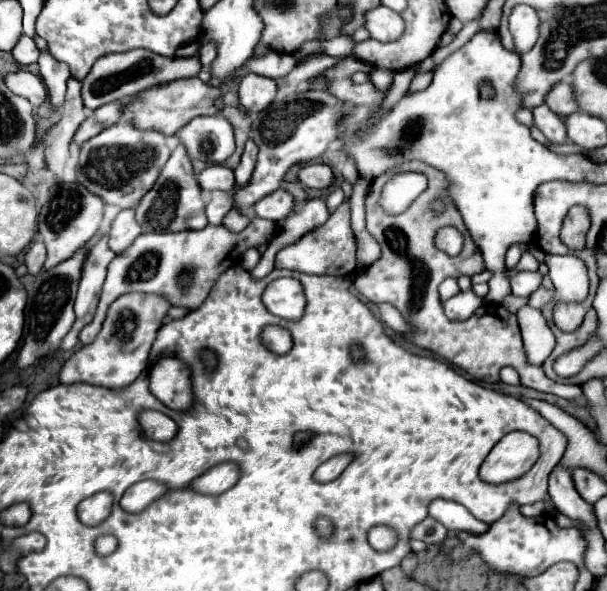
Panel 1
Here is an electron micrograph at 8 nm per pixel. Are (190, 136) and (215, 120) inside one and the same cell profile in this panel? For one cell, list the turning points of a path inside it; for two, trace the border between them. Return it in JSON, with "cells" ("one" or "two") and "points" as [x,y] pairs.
{"cells":"one","points":[[203,133]]}

